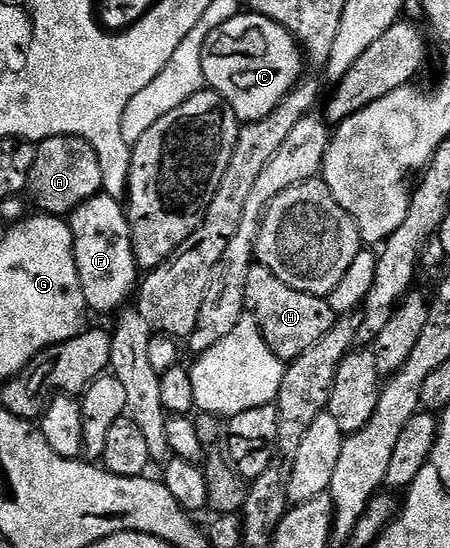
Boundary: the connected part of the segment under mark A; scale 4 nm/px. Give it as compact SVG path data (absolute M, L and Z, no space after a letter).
M48 137L46 140L36 145L36 158L34 168L30 171L27 192L32 193L36 200L36 205L41 214L49 217L67 218L86 199L96 197L102 192L102 166L98 163L98 155L94 147L86 139L81 137Z

